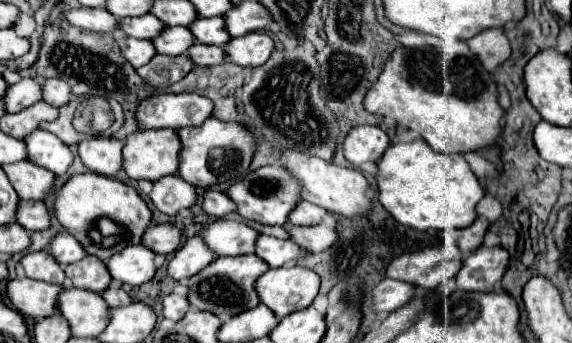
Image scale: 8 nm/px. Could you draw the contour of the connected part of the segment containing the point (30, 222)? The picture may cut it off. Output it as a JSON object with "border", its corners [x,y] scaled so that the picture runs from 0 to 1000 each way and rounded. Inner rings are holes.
{"border":[[[35,586],[28,615],[28,644],[49,673],[73,673],[87,656],[84,609],[73,586]]]}

